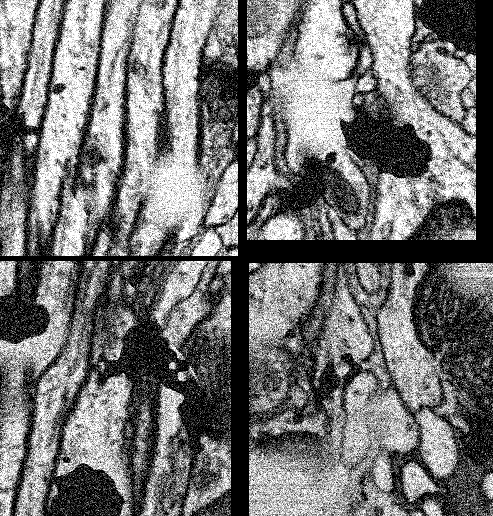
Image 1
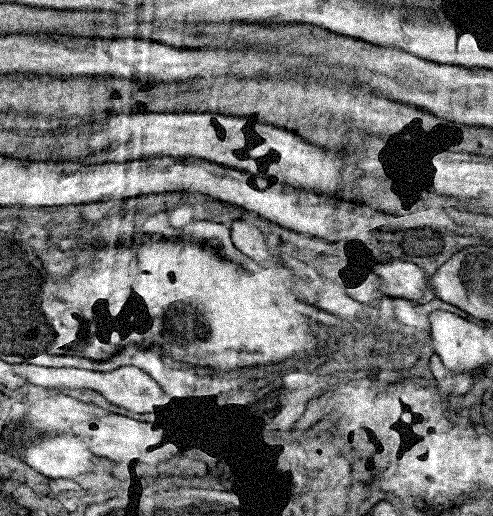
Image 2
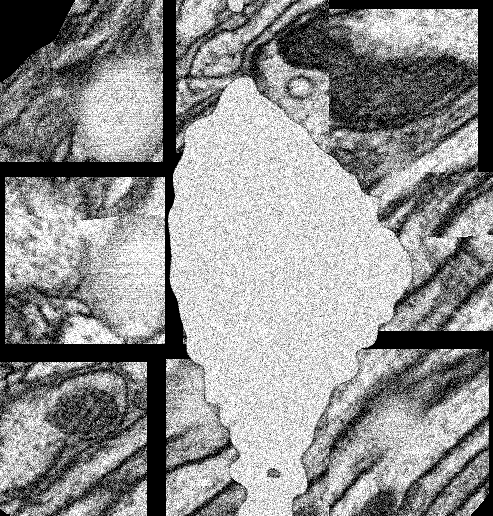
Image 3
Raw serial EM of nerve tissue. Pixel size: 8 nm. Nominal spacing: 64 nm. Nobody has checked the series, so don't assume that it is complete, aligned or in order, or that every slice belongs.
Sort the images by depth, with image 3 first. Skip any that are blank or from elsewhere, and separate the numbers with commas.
3, 2, 1

